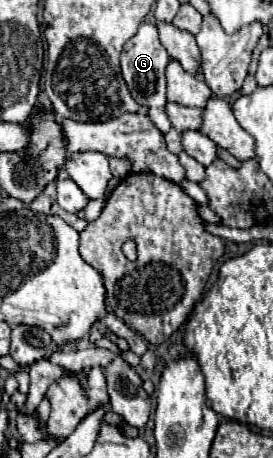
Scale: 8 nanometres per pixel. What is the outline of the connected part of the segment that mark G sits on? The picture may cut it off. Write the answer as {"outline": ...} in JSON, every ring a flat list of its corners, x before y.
{"outline":[[142,23,138,27,138,33,124,45,122,59,120,59,122,75,124,75,124,81,126,81,132,97,142,107,148,109,148,117,154,121,154,125,162,133,168,133,172,129,172,123,164,113,164,105,166,105,166,77,164,77,164,71,166,71,168,61,170,61,170,57,168,57,164,45,160,43,156,25,152,25,152,23]]}

